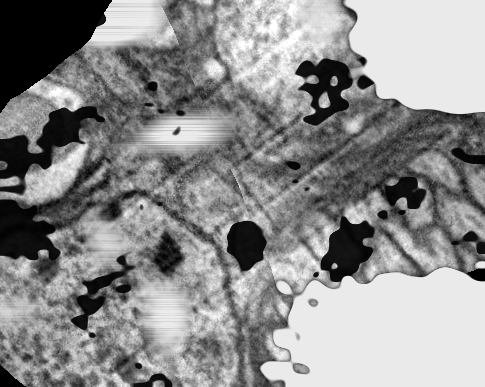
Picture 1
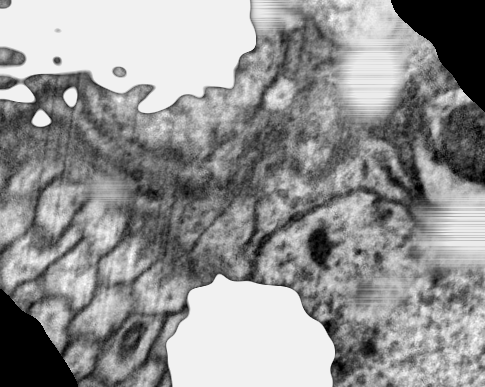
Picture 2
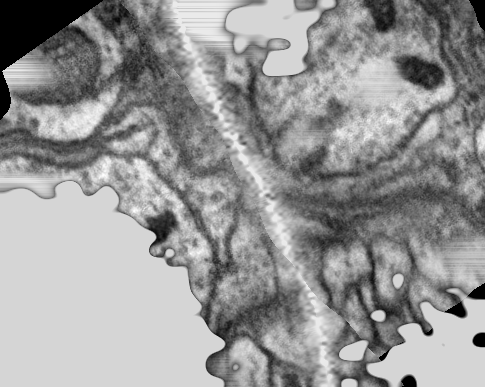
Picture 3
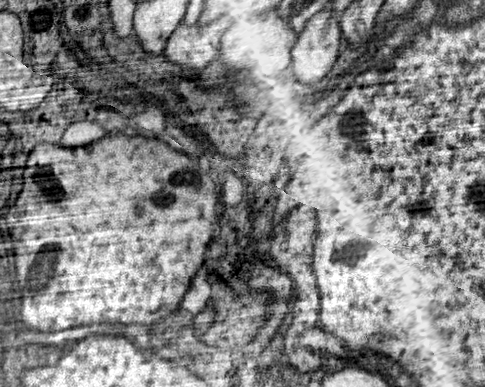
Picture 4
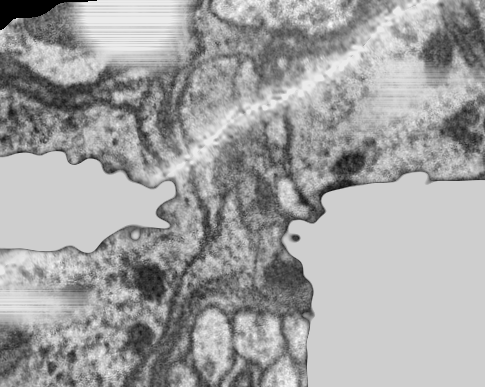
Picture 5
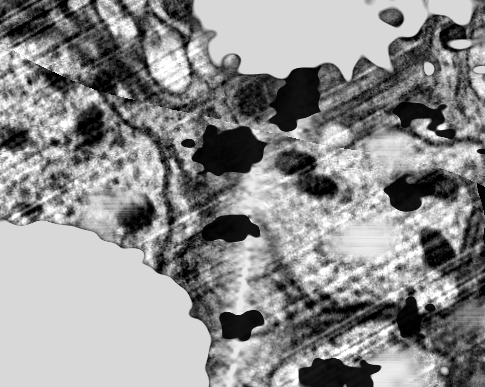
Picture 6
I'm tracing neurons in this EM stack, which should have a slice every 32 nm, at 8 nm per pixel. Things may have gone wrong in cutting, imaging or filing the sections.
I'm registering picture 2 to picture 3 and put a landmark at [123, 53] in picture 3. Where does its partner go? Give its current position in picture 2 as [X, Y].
[429, 105]

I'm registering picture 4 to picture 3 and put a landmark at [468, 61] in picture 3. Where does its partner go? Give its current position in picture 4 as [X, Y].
[4, 167]

